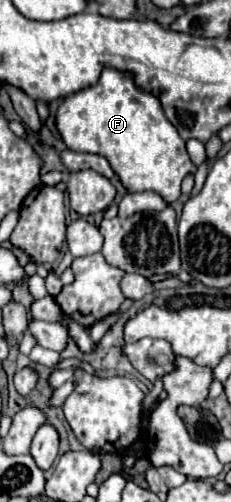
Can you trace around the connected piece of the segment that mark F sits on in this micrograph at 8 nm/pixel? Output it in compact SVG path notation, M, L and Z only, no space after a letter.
M105 68L95 86L67 96L57 110L55 126L69 150L105 156L129 192L153 190L171 204L181 196L183 178L197 172L185 150L185 140L165 118L159 100L139 90L131 74L115 68Z

